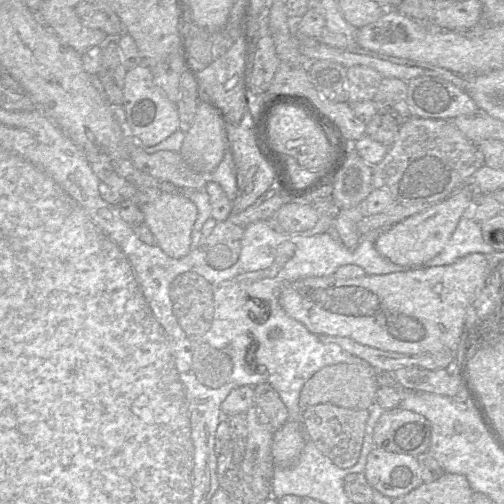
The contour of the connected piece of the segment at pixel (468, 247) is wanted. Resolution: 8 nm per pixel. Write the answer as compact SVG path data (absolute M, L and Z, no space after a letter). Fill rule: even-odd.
M462 217L444 249L419 267L450 265L472 253L489 255L493 251L483 240L480 223Z

